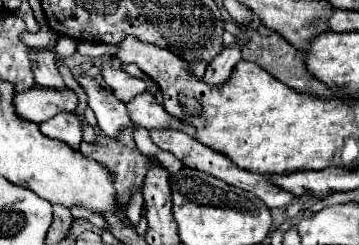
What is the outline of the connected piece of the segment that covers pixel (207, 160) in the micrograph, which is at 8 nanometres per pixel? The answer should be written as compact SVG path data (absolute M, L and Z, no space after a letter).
M151 130L151 140L161 148L161 150L167 150L167 152L173 152L185 166L189 168L197 168L197 170L203 170L215 178L221 178L223 182L231 184L231 186L237 186L241 190L247 190L247 192L253 192L257 194L269 208L275 208L275 206L287 206L291 204L293 196L277 186L273 186L271 182L267 182L267 178L263 178L261 174L253 174L253 172L247 172L247 170L241 170L237 164L233 164L225 154L219 154L215 150L211 150L209 146L189 138L187 134L183 132L177 132L177 130Z

